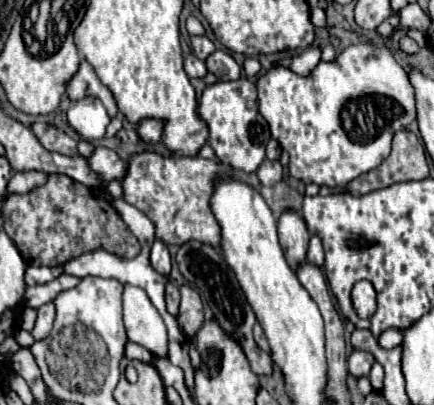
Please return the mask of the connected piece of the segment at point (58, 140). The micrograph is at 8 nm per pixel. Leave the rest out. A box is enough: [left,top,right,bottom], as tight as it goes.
[32,123,78,155]

